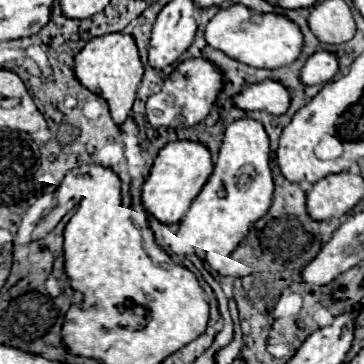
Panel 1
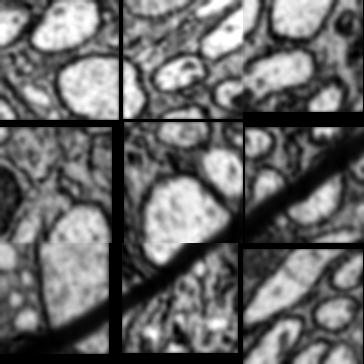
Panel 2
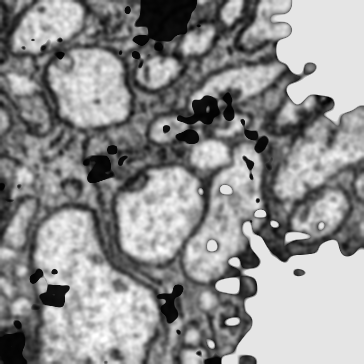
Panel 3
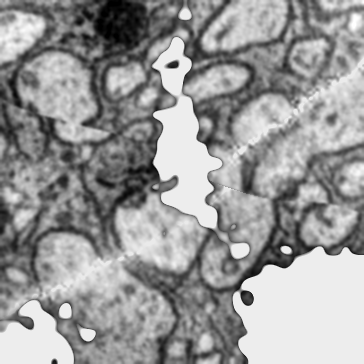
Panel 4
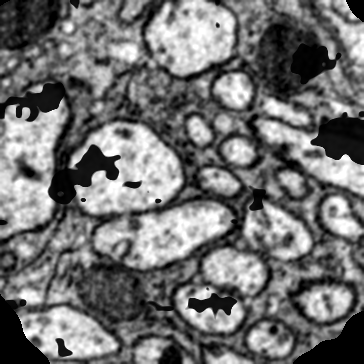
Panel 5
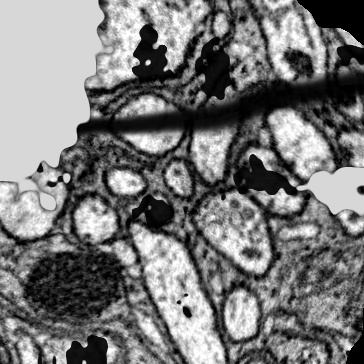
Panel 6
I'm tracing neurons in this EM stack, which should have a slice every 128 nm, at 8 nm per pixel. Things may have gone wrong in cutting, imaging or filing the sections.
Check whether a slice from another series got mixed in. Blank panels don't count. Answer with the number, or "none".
none

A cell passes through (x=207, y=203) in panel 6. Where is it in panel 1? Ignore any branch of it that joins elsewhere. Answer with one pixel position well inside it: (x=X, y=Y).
(x=323, y=66)

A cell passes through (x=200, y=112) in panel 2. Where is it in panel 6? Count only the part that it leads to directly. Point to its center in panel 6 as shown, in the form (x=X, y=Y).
(x=124, y=182)

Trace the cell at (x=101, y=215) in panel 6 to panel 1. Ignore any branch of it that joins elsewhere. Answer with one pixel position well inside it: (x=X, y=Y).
(x=174, y=30)

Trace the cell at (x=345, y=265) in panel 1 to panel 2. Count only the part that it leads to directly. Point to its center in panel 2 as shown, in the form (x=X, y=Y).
(x=300, y=274)

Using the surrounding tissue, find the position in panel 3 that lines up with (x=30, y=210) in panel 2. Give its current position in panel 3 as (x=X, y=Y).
(x=34, y=196)

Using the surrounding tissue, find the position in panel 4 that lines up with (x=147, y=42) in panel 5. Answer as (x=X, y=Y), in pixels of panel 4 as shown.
(x=56, y=149)

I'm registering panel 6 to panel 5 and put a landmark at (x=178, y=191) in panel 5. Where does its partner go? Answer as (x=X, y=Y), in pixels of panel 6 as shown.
(x=181, y=152)

